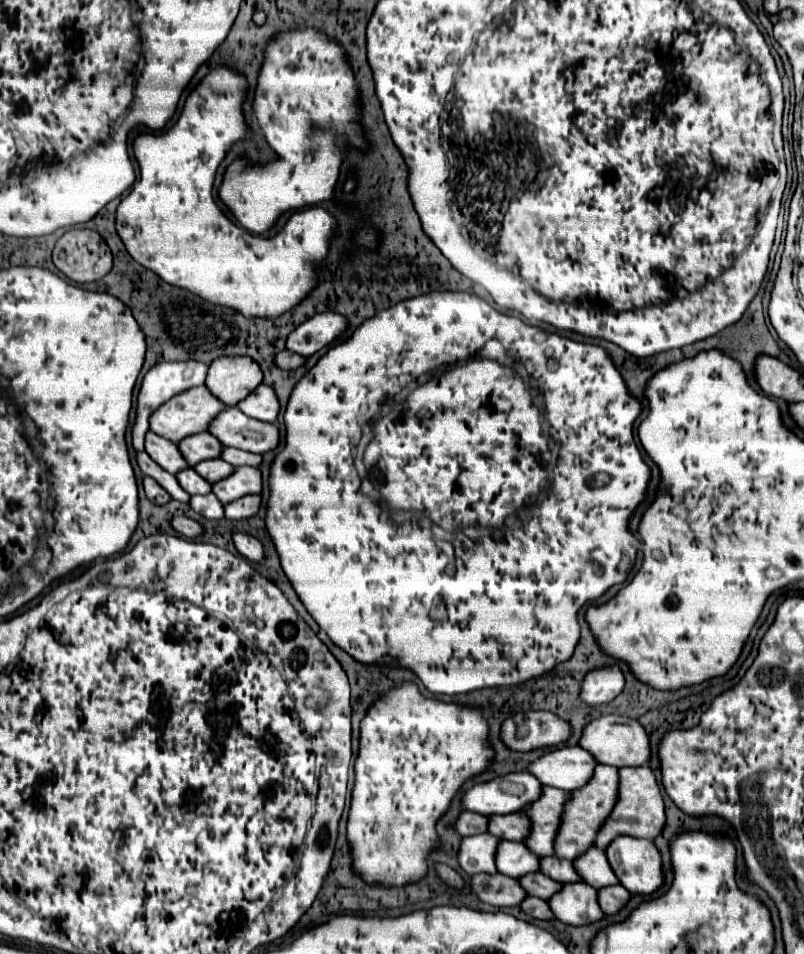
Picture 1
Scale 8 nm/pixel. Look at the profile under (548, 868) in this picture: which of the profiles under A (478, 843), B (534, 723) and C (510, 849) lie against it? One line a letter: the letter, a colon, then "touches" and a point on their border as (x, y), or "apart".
A: apart
B: apart
C: touches (540, 864)

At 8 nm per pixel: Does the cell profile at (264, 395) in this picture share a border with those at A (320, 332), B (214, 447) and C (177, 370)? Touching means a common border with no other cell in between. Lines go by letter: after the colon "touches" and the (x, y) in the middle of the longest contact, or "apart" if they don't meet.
A: apart
B: apart
C: apart

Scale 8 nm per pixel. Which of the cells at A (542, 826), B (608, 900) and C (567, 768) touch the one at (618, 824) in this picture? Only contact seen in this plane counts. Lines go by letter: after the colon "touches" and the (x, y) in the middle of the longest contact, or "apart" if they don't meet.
A: apart
B: apart
C: apart

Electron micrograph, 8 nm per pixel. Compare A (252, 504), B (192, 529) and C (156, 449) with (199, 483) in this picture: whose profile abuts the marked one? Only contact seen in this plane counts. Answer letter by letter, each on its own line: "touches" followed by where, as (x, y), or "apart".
A: apart
B: apart
C: touches (181, 469)

